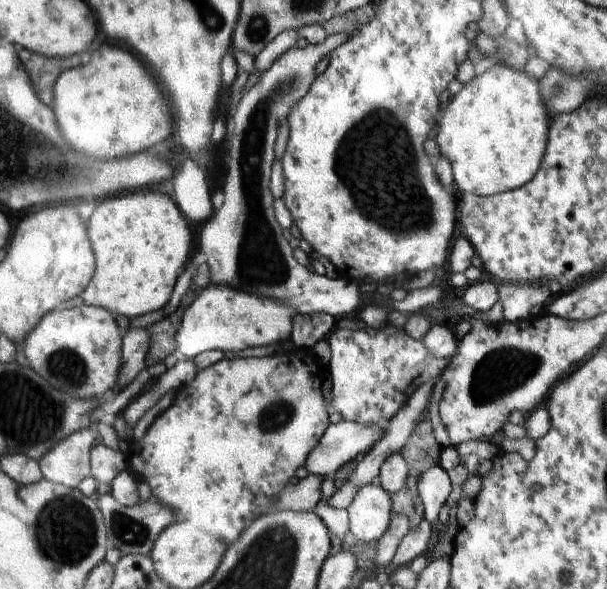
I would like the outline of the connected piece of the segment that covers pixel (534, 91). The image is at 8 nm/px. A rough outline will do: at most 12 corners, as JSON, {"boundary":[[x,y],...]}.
{"boundary":[[498,63],[436,122],[460,194],[534,177],[550,119],[537,81]]}

